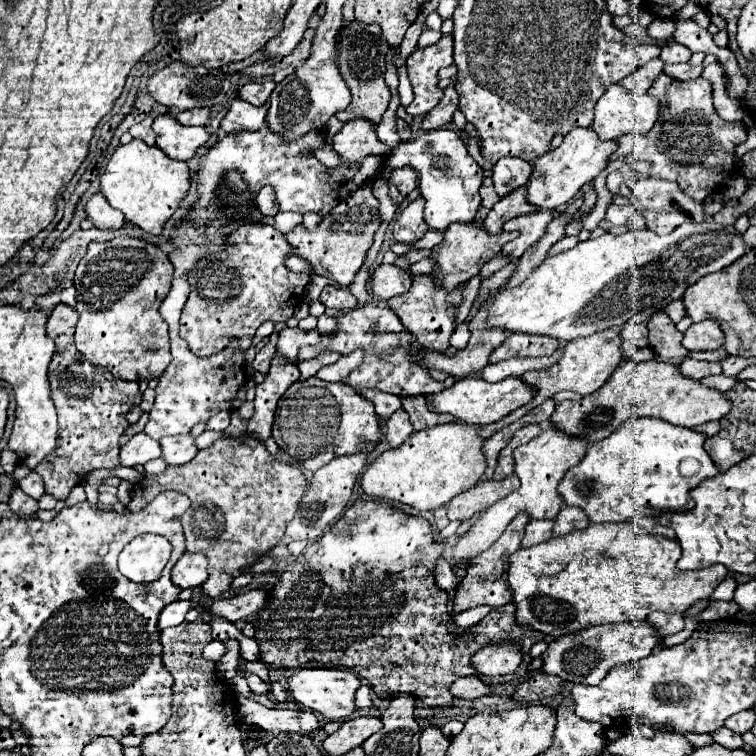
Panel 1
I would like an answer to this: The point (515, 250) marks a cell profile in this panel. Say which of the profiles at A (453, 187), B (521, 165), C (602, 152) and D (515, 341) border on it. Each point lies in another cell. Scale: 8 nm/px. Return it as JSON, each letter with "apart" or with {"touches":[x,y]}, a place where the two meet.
{"A":"apart","B":"apart","C":{"touches":[545,208]},"D":"apart"}

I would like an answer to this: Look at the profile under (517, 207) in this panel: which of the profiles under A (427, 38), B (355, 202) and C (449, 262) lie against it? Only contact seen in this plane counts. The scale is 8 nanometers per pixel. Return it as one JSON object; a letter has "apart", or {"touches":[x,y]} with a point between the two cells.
{"A":"apart","B":"apart","C":{"touches":[490,231]}}

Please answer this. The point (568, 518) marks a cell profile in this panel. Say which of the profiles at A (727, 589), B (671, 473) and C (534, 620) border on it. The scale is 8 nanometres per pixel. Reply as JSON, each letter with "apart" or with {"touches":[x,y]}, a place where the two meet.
{"A":"apart","B":{"touches":[581,508]},"C":{"touches":[572,531]}}

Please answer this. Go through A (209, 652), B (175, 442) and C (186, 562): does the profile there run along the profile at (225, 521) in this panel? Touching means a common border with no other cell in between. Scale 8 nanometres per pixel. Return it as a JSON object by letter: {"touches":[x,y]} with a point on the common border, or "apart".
{"A":"apart","B":{"touches":[183,463]},"C":{"touches":[207,562]}}

